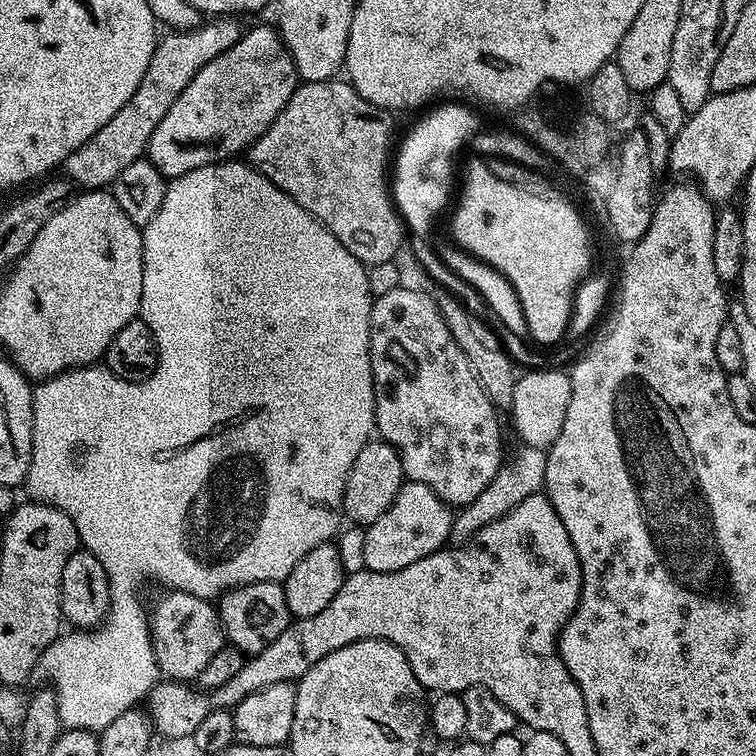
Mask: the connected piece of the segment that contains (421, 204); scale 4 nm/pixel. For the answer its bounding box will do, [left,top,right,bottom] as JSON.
[390,101,488,317]

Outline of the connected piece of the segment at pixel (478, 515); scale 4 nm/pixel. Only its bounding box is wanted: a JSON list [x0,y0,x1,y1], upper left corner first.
[450,444,547,545]

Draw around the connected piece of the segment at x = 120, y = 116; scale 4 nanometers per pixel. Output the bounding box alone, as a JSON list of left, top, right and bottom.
[63,15,242,190]

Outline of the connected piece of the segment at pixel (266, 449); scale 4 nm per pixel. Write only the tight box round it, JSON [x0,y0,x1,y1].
[23,158,376,734]

